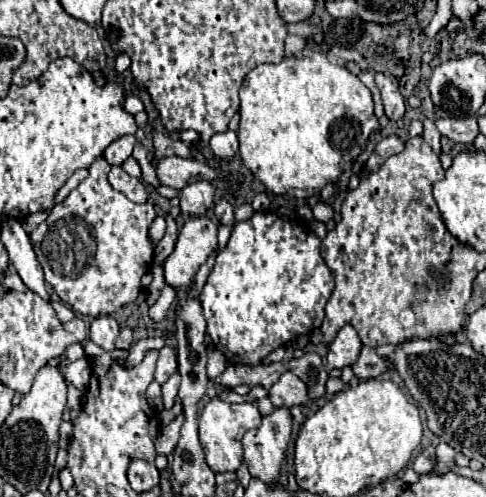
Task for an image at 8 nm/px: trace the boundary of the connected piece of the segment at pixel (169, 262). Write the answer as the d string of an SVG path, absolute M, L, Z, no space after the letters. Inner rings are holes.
M210 218L188 220L176 240L174 252L164 262L166 284L172 288L190 286L198 268L206 262L210 252L218 246L218 224Z

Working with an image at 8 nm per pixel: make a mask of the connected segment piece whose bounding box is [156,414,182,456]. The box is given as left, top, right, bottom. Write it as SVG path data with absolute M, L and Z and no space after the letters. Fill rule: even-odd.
M182 414L172 424L164 426L158 432L158 438L156 438L156 454L170 456L174 452L176 442L178 442L178 436L180 436L180 426L182 426Z

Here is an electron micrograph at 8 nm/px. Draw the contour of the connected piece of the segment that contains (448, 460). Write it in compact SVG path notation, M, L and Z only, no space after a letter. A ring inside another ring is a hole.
M440 442L438 446L436 446L436 462L434 462L434 474L446 474L446 472L454 472L454 462L456 462L456 452L448 446L448 444L444 444L444 442Z

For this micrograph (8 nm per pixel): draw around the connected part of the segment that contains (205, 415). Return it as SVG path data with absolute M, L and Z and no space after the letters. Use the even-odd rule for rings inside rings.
M218 396L212 398L200 414L200 444L206 454L206 462L214 472L234 472L242 464L242 436L244 432L258 428L262 414L256 404L228 404Z

